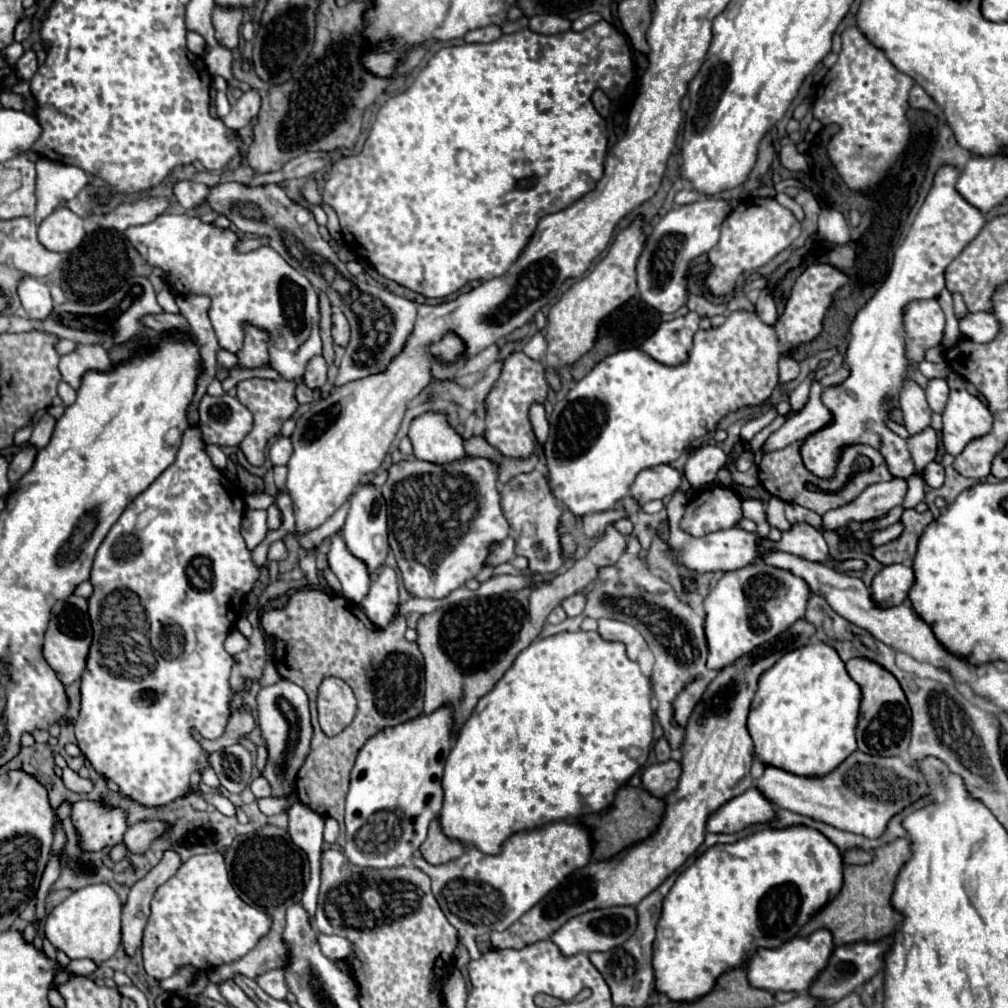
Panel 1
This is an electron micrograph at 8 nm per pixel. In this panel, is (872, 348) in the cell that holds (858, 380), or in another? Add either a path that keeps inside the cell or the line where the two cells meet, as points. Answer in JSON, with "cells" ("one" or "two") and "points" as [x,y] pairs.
{"cells":"one","points":[[866,365]]}

